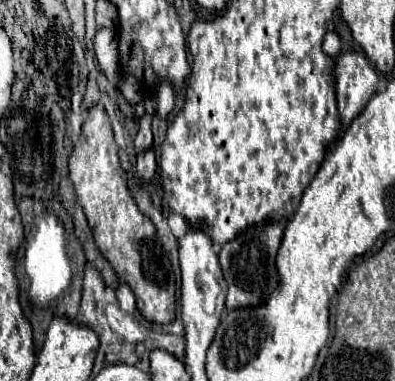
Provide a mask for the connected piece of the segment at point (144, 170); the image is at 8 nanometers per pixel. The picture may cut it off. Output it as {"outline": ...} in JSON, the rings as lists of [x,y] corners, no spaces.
{"outline":[[[145,151],[145,153],[139,153],[137,155],[137,165],[135,165],[137,173],[141,179],[149,181],[153,179],[155,175],[155,169],[157,169],[157,161],[155,161],[155,153],[153,151]]]}

